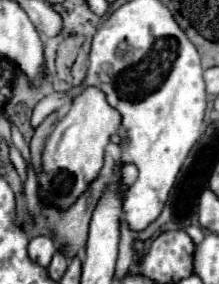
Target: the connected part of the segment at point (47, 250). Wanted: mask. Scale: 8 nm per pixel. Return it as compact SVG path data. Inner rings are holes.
M34 237L28 245L28 255L32 261L36 261L42 267L48 267L52 255L56 253L56 247L50 237Z

